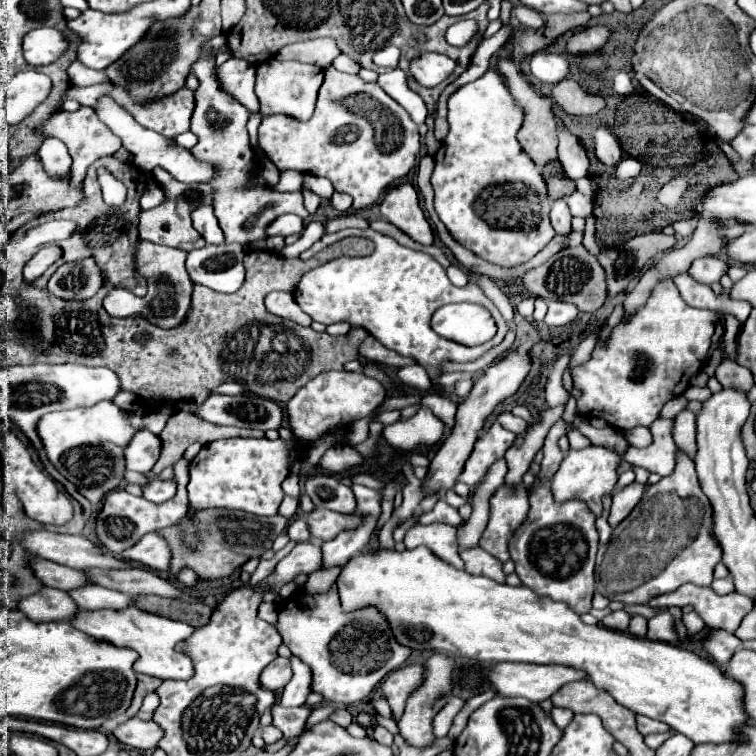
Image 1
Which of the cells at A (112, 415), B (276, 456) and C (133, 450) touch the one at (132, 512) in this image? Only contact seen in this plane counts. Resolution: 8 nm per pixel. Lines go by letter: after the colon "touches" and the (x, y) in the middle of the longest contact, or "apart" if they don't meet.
A: touches (107, 494)
B: touches (187, 484)
C: apart

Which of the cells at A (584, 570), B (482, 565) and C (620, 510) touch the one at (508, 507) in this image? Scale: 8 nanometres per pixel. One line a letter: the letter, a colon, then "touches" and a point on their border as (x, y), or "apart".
A: touches (519, 526)
B: touches (491, 554)
C: apart

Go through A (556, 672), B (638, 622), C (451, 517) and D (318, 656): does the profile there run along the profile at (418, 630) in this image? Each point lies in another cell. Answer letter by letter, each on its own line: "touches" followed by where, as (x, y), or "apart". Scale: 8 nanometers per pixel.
A: touches (545, 664)
B: touches (636, 635)
C: apart
D: touches (378, 612)

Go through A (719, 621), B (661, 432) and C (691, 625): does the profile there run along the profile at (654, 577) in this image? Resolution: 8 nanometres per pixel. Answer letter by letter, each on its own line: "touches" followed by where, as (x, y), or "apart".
A: touches (678, 588)
B: touches (674, 467)
C: apart

